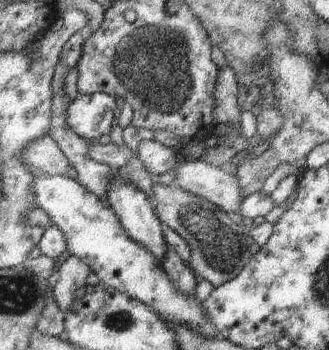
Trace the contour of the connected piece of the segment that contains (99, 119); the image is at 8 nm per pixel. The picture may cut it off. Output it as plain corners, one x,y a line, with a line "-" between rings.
106,92
77,97
70,105
68,123
86,139
99,139
109,135
116,125
121,102

